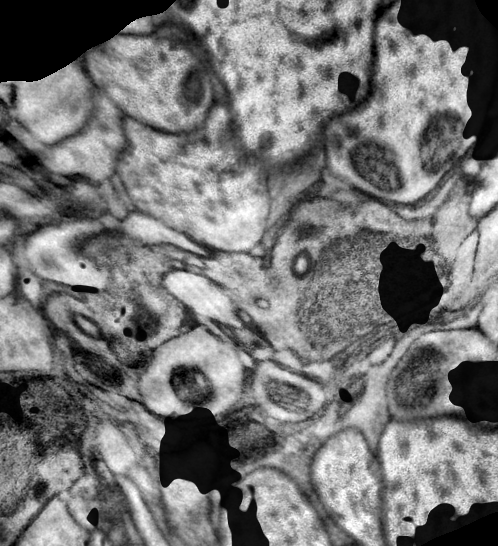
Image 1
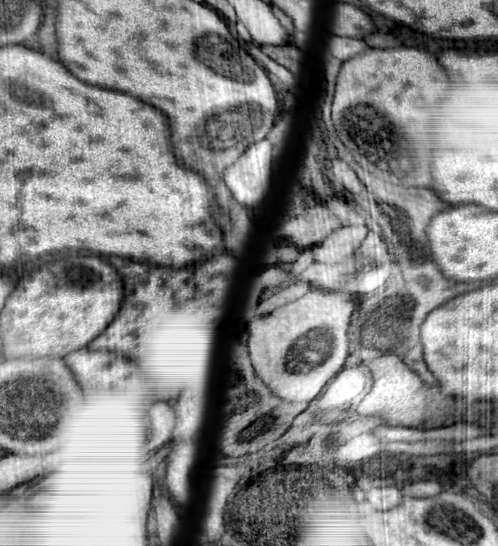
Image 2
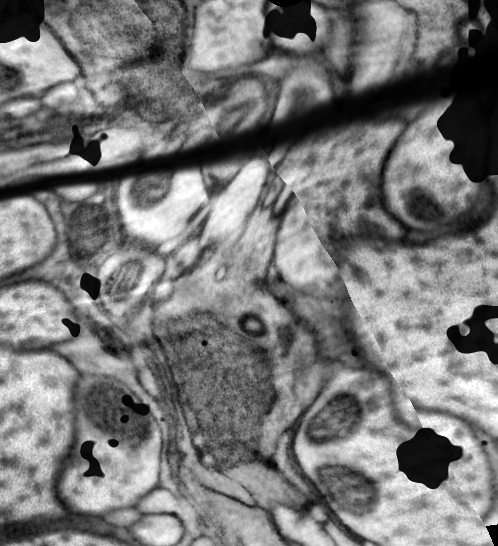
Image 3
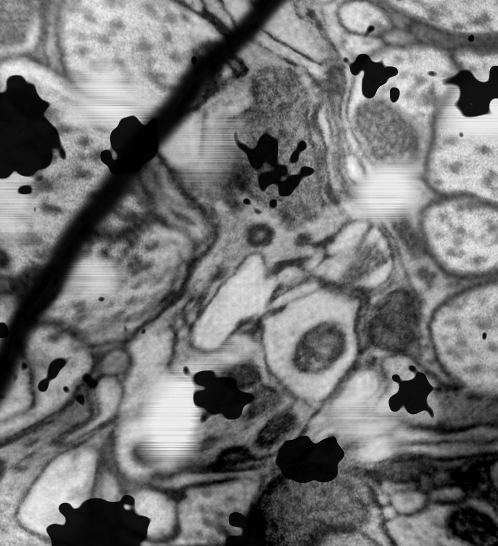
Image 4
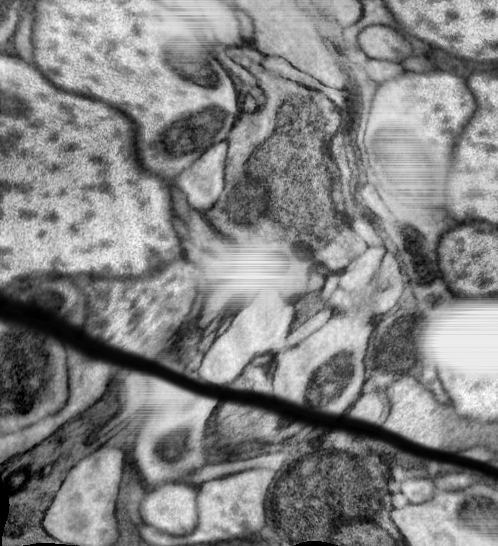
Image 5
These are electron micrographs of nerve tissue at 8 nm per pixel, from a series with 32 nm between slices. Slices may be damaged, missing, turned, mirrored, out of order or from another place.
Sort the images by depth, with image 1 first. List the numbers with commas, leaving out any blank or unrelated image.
1, 3, 4, 2, 5

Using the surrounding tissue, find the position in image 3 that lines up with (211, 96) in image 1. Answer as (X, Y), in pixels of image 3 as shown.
(414, 227)

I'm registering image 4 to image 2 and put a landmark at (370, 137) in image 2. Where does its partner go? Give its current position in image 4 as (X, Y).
(380, 132)

